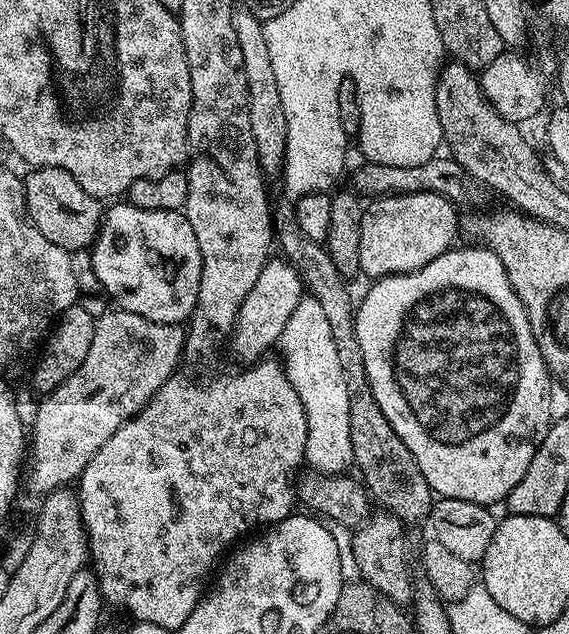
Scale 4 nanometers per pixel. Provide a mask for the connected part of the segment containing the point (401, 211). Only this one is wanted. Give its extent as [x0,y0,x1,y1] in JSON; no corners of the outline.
[359,192,459,280]

